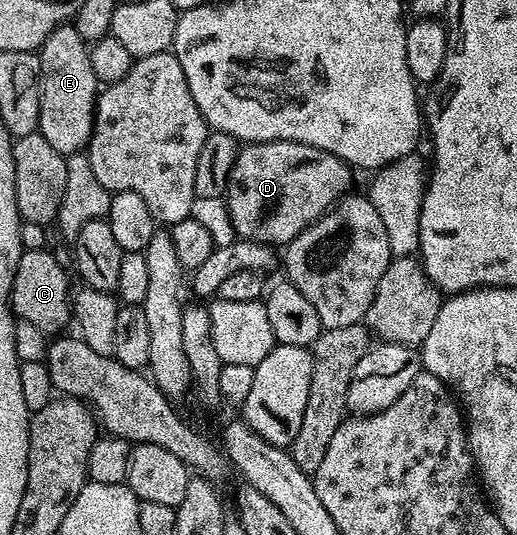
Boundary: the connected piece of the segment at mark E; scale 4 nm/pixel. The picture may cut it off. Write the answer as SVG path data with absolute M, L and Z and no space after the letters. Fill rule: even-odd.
M76 26L56 27L39 48L41 57L41 108L37 130L63 156L84 152L93 132L99 84L91 69L90 44L79 37Z

